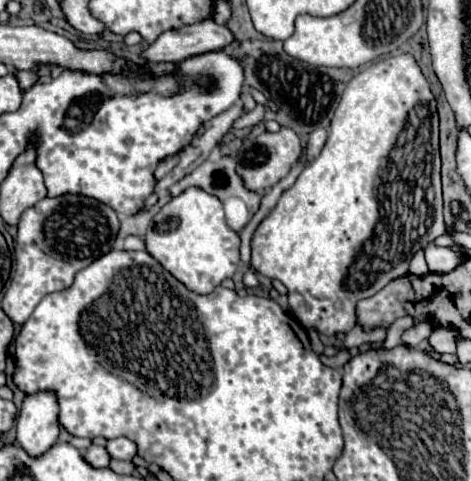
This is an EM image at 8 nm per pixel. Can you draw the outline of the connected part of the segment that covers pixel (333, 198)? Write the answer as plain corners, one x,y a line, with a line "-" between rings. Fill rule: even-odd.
401,53
401,55
395,55
395,57
385,57
377,63
371,63
363,71
359,71
357,75
351,77
351,81
347,83
347,87
343,91
343,97
339,101
335,117
329,125
329,137
327,137
327,143
325,143
321,155
301,171
295,185
289,187
281,195
281,199
277,201
271,215
257,227
257,231
253,235
251,263
259,273
263,273
265,277
279,279
289,289
289,307
297,315
297,319
301,321
303,327
315,327
319,333
335,335
335,333
347,333
357,325
357,313
355,313
357,301
375,295
389,281
409,275
409,263
413,259
415,249
425,249
431,241
435,241
437,237
441,237
445,233
447,233
447,227
445,227
445,219
443,219
443,195
441,195
437,101
435,101
435,97
429,89
427,79
423,77
423,73
419,69
415,57
411,53
-
425,107
429,109
429,115
421,117

